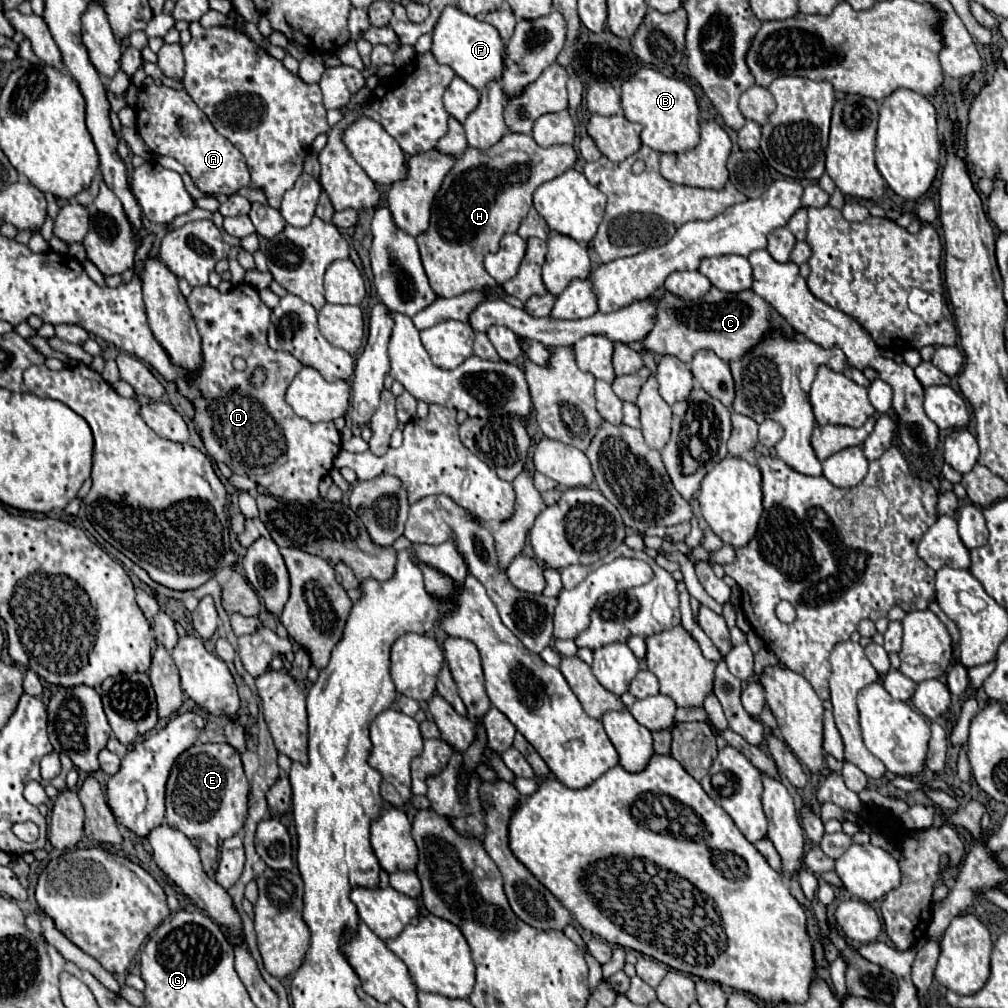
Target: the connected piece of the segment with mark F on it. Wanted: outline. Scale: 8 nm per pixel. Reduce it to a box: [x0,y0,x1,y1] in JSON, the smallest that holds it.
[432,7,504,89]

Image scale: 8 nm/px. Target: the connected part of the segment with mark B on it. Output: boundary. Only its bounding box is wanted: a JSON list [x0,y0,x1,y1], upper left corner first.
[622,67,700,153]

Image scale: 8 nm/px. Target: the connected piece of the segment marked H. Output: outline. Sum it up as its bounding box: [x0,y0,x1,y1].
[418,133,578,297]

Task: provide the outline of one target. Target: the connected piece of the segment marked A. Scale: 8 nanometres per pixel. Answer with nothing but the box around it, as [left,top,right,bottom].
[134,85,250,195]

